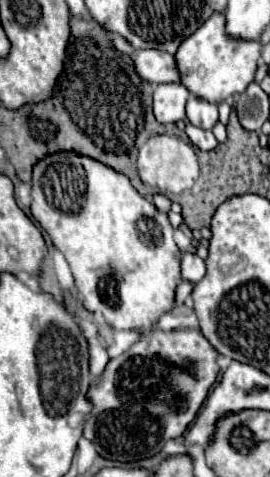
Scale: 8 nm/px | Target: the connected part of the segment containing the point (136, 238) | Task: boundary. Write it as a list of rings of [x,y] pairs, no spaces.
[[[64,153],[48,155],[34,167],[32,175],[32,215],[50,235],[54,247],[66,257],[76,279],[78,293],[90,313],[102,313],[114,329],[152,329],[160,315],[172,311],[180,275],[180,251],[172,239],[174,229],[166,213],[160,213],[148,199],[140,197],[126,175],[96,163],[94,159]]]

